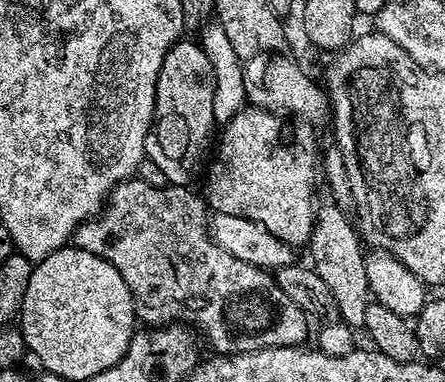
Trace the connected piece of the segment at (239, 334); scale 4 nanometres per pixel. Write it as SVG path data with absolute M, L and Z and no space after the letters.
M141 179L121 181L115 189L110 190L110 196L107 197L98 216L90 221L85 221L74 232L73 244L84 251L92 251L92 255L100 255L100 259L112 263L112 267L116 267L116 271L120 271L120 279L124 279L124 283L128 283L128 291L134 300L134 316L143 326L161 327L163 325L185 323L200 333L202 331L201 336L204 341L204 336L206 336L207 343L214 348L213 352L218 355L233 355L235 353L271 349L272 347L288 347L289 345L301 346L305 342L302 340L306 337L308 314L300 307L296 307L296 303L292 303L292 299L288 299L288 295L284 295L284 291L280 291L280 287L274 281L273 272L256 267L252 263L244 263L244 259L236 259L236 255L224 251L224 247L220 247L215 243L213 237L210 236L208 206L205 200L199 194L197 197L192 190L193 188L185 185L171 185L169 183L157 189L152 187L152 183L144 183Z

